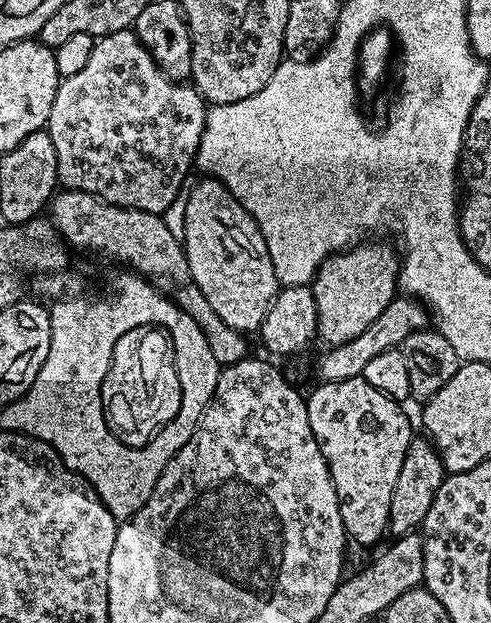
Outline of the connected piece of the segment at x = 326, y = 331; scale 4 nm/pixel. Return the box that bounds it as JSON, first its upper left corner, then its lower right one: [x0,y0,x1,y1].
[310,239,400,346]

